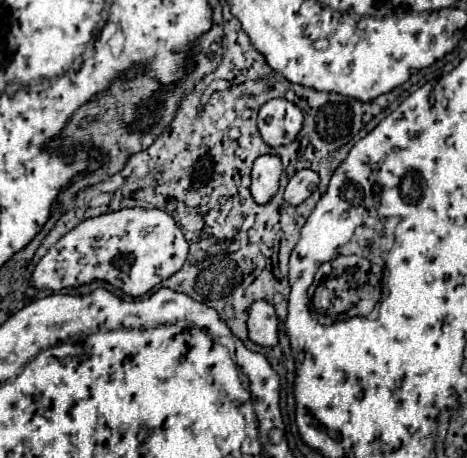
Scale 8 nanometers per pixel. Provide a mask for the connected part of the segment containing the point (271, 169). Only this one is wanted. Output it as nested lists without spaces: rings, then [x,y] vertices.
[[[264,154],[254,160],[252,166],[252,198],[258,204],[266,204],[278,190],[278,180],[282,174],[282,162],[280,156]]]

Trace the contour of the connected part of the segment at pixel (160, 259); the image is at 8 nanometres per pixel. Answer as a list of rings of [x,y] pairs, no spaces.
[[[122,208],[86,218],[64,234],[32,272],[38,290],[62,290],[68,286],[104,280],[130,296],[142,296],[182,268],[188,242],[174,218],[158,208]]]

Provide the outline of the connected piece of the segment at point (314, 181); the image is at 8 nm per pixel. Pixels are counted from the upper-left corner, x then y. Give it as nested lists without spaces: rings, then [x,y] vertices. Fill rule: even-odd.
[[[312,170],[296,172],[290,178],[290,182],[288,182],[286,190],[284,190],[284,200],[288,204],[292,204],[292,206],[298,206],[300,202],[304,202],[318,188],[318,182],[320,182],[320,178]]]

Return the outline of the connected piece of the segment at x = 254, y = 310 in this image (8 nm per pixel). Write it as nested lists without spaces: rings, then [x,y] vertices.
[[[258,300],[250,306],[248,312],[248,338],[258,346],[276,346],[278,344],[278,316],[274,306]]]

